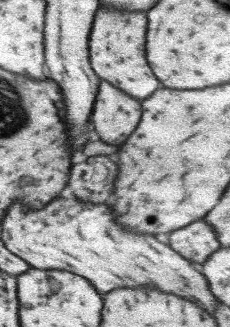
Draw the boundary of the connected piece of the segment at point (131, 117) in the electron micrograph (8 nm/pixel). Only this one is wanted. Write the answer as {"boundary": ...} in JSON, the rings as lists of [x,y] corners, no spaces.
{"boundary":[[[100,79],[90,122],[99,140],[107,145],[119,146],[139,123],[140,101]]]}

